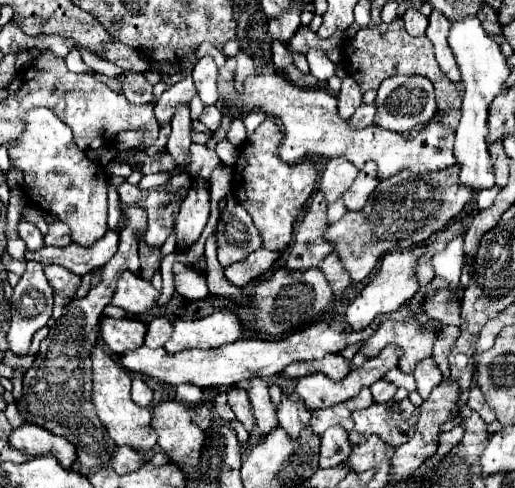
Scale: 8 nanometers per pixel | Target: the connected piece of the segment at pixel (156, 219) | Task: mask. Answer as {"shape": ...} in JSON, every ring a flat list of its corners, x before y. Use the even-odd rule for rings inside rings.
{"shape":[[122,182,116,190,122,202,140,206,148,212,148,230,146,230,146,242,152,248,160,248,164,240,172,232,172,218,180,206,176,192,170,188,170,182,166,182,166,190,138,190,136,186,130,186,128,182]]}

